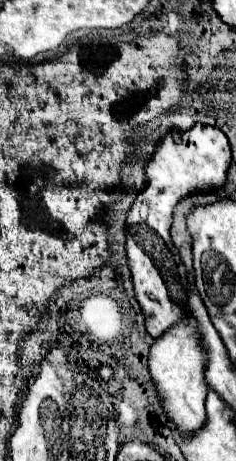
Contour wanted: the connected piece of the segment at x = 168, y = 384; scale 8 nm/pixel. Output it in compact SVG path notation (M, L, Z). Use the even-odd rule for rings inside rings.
M181 321L181 325L175 325L173 329L169 329L165 337L155 339L149 353L149 371L157 387L157 393L161 395L165 415L169 423L175 427L175 431L181 433L181 437L195 435L197 431L203 429L207 421L205 395L209 387L205 385L205 379L203 379L205 351L197 343L195 335L197 335L197 325L193 325L193 321Z

